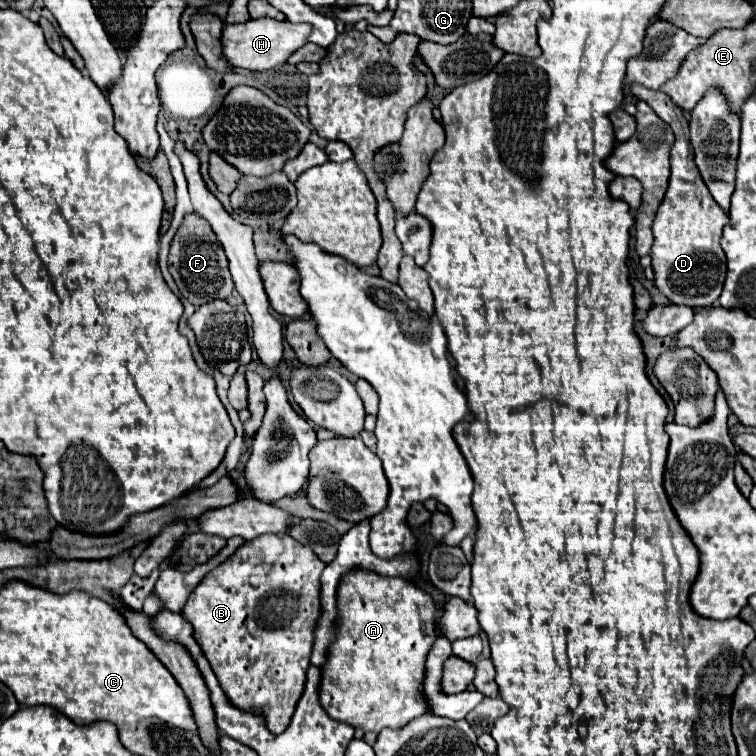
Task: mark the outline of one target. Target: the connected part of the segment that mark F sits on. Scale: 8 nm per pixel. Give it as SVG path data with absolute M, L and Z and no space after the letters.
M197 214L185 216L183 224L179 226L171 252L169 252L169 272L181 290L181 294L195 306L199 308L201 304L213 302L217 298L227 300L233 292L233 278L227 268L227 258L223 248L219 246L215 234L211 232L211 226Z

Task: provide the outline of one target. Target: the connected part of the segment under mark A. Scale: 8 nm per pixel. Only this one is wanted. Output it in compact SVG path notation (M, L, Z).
M353 568L347 574L343 574L343 578L339 580L337 586L337 630L335 630L335 640L331 642L329 650L327 650L327 658L325 664L321 666L321 688L319 688L319 700L321 706L325 708L325 712L339 722L345 722L353 728L361 728L363 732L381 732L383 728L403 728L405 724L409 724L409 720L415 720L417 716L423 716L429 712L429 704L425 700L425 692L421 692L421 682L425 680L425 662L427 662L427 654L433 646L433 642L437 640L437 630L435 630L435 612L437 606L433 602L433 598L423 592L419 586L415 586L409 580L401 580L399 576L379 576L377 572L369 572L363 568Z

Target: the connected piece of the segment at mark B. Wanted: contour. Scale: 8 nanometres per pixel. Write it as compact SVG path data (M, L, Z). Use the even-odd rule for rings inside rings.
M265 534L245 542L233 556L213 568L191 592L183 616L193 626L193 636L209 660L223 692L235 708L263 714L271 734L289 726L295 706L305 688L305 674L313 648L315 620L319 618L319 574L325 564L311 548L305 548L287 534Z

